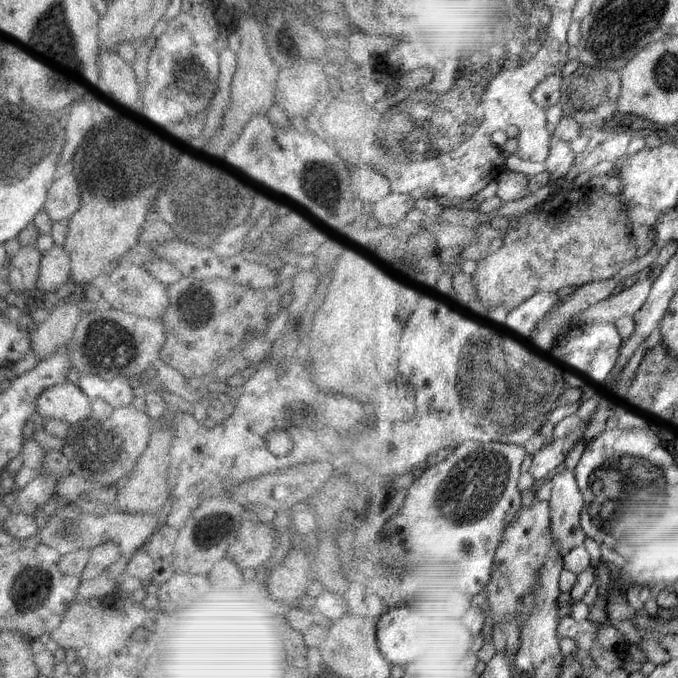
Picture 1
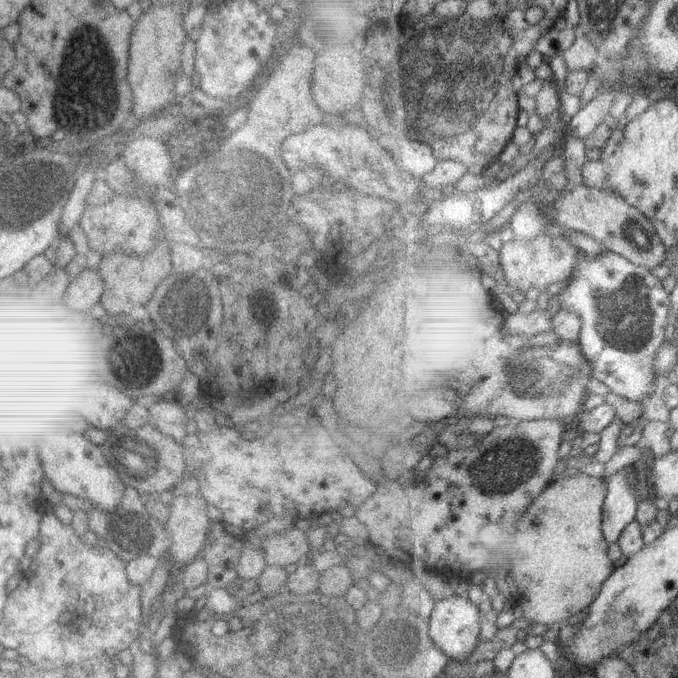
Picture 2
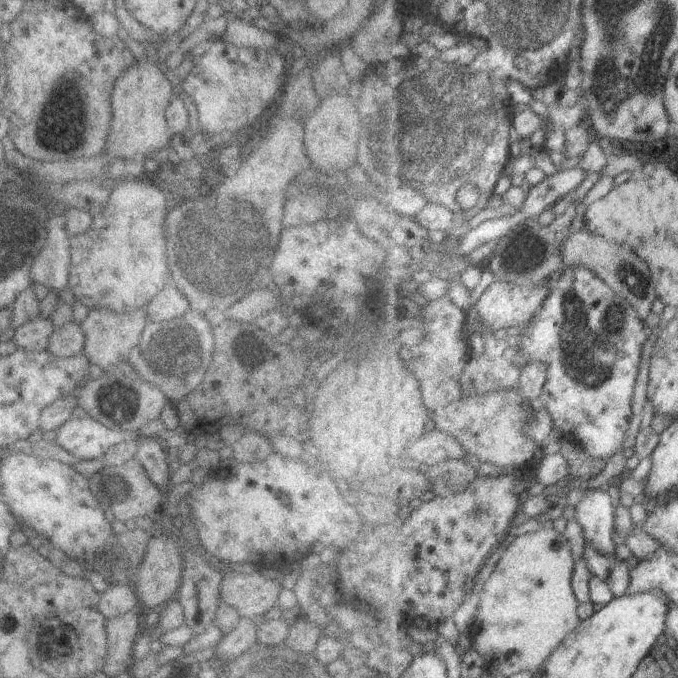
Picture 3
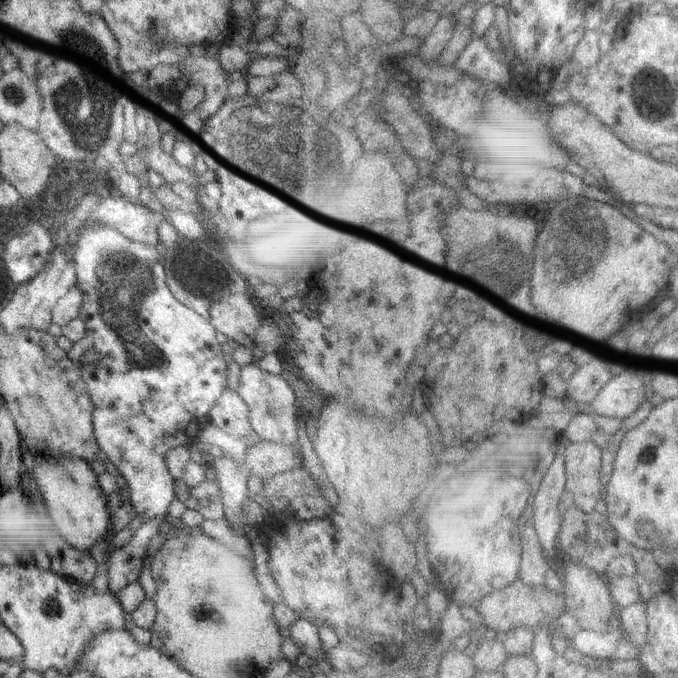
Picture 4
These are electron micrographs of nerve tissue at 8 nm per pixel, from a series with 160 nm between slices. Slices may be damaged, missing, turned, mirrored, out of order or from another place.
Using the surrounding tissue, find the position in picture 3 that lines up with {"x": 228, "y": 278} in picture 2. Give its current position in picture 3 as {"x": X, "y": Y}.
{"x": 211, "y": 321}

